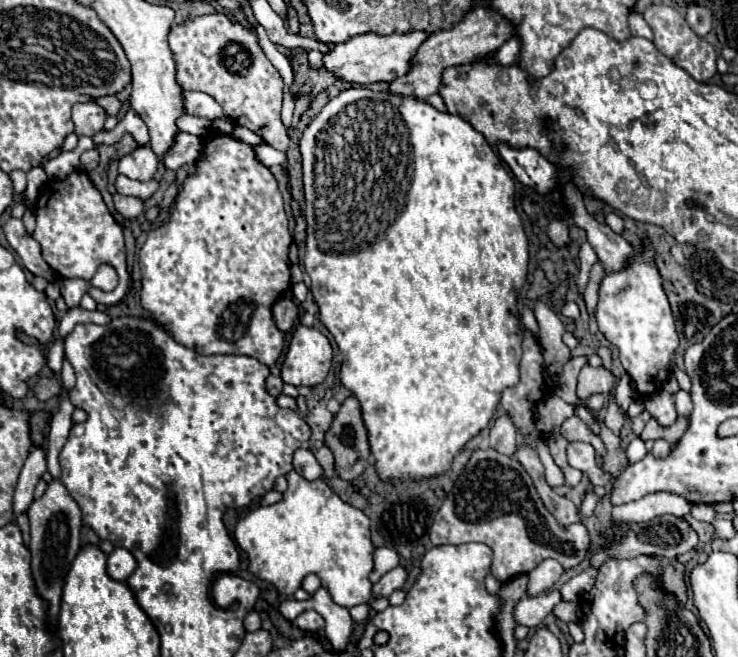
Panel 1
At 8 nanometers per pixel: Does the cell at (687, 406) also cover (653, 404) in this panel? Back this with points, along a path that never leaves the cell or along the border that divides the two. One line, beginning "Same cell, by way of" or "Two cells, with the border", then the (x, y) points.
Two cells, with the border (674, 394), (674, 400), (678, 416)

